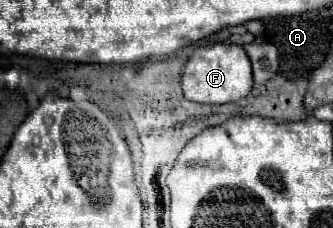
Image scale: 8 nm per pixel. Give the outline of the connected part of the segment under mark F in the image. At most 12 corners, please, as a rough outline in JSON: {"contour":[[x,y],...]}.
{"contour":[[238,44],[196,48],[182,74],[186,100],[228,104],[252,90]]}

